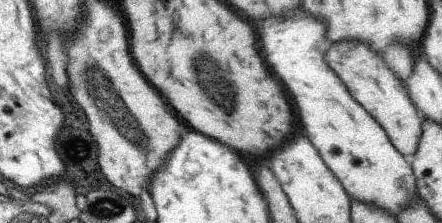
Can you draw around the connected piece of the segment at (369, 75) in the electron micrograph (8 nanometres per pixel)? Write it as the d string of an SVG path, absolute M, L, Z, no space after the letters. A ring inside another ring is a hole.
M347 39L341 43L333 43L325 55L325 61L331 67L331 71L341 79L341 83L347 87L349 95L383 129L393 149L409 160L415 153L421 137L422 119L415 105L407 97L406 87L391 73L382 57L371 51L367 43L351 43L351 39Z

